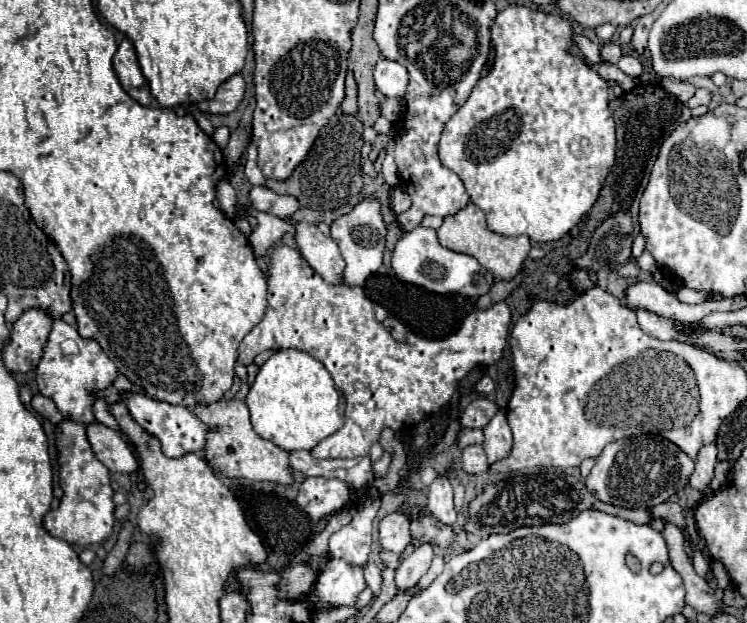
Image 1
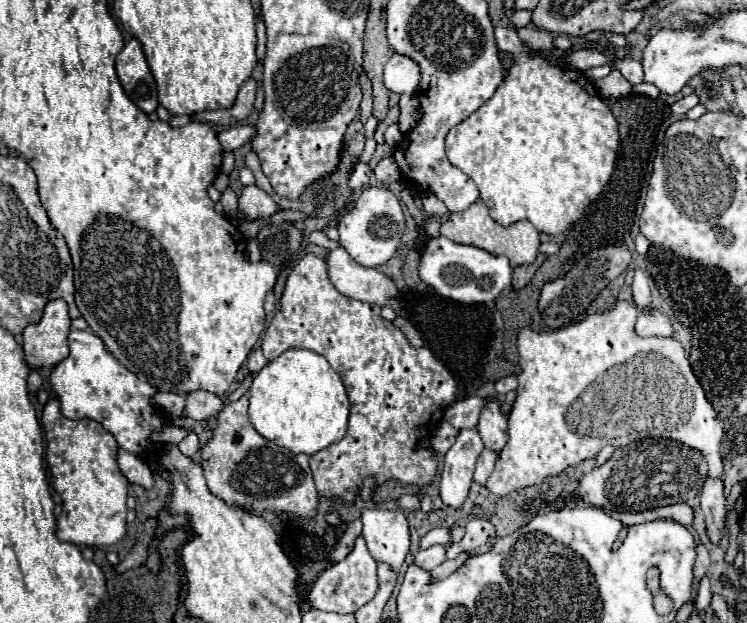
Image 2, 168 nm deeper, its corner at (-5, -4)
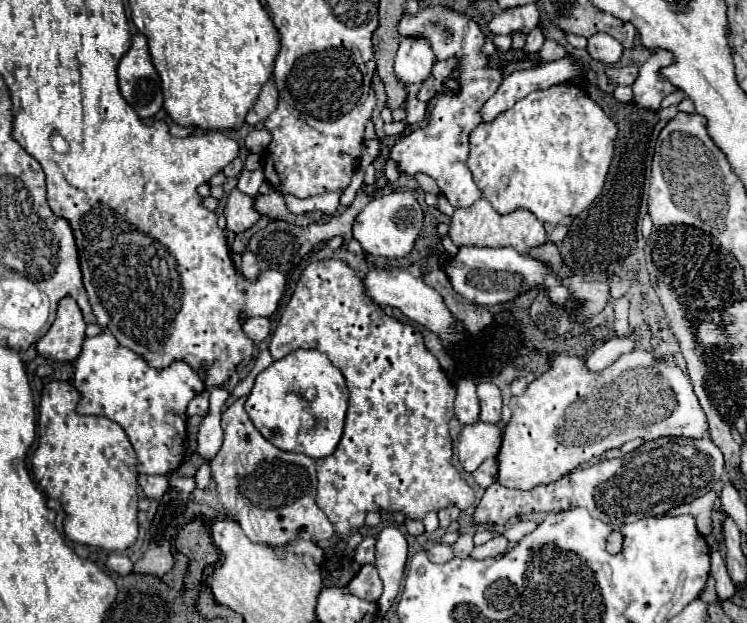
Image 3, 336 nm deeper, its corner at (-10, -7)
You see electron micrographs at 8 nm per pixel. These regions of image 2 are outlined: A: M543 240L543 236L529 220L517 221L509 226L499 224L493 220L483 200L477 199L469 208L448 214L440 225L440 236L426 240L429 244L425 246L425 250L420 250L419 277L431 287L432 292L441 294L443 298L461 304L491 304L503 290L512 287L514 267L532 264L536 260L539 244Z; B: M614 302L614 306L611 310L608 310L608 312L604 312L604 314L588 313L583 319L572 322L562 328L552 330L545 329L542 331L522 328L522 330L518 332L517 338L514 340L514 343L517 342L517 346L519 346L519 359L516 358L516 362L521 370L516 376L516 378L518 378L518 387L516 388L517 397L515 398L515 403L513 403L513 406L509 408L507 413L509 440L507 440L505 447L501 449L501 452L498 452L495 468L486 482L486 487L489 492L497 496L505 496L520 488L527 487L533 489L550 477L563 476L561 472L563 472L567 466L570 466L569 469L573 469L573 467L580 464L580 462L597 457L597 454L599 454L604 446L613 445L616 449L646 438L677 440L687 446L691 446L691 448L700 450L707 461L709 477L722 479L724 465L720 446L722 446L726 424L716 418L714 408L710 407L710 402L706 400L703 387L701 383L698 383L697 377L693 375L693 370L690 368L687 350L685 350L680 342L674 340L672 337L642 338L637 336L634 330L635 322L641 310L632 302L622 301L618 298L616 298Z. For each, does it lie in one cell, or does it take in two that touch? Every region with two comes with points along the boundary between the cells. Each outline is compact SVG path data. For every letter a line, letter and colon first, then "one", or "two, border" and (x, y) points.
A: two, border (440, 235), (444, 235), (459, 243), (475, 245), (493, 254), (504, 254), (513, 267)
B: one

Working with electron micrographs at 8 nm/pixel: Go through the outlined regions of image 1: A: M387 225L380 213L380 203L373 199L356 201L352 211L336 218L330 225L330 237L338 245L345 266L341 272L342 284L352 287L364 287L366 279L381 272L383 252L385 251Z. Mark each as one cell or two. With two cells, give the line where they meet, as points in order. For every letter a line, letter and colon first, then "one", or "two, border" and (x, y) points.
A: one

